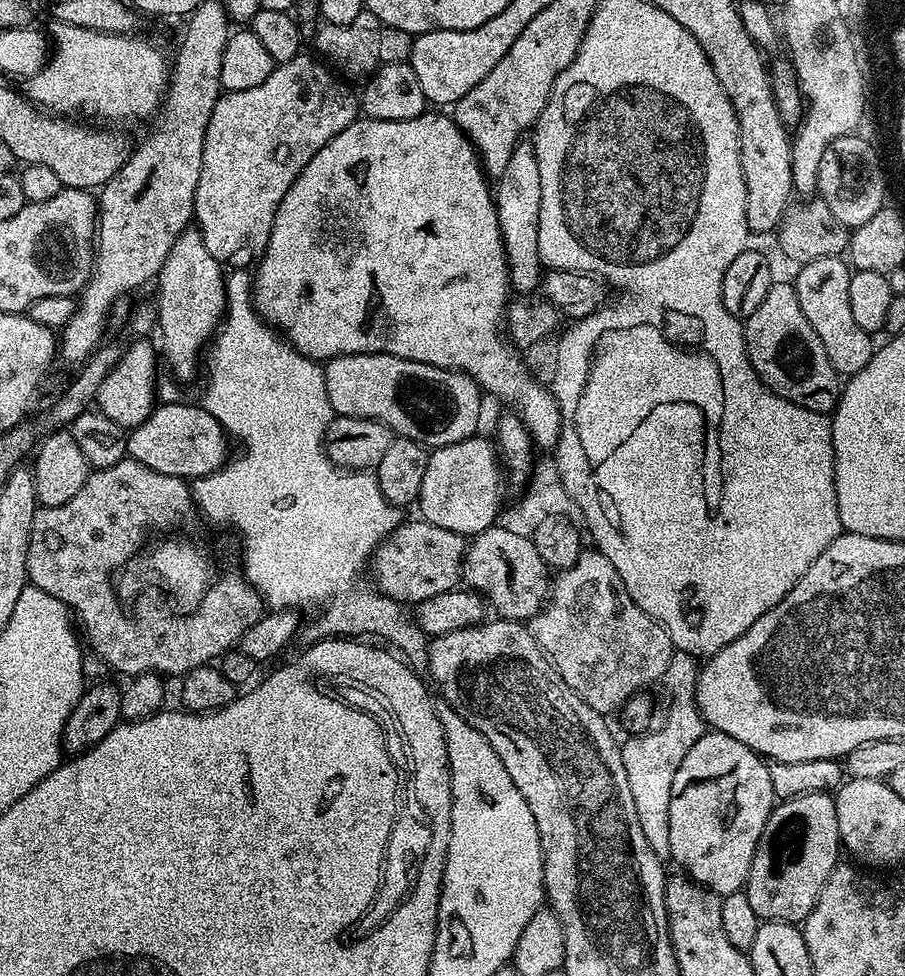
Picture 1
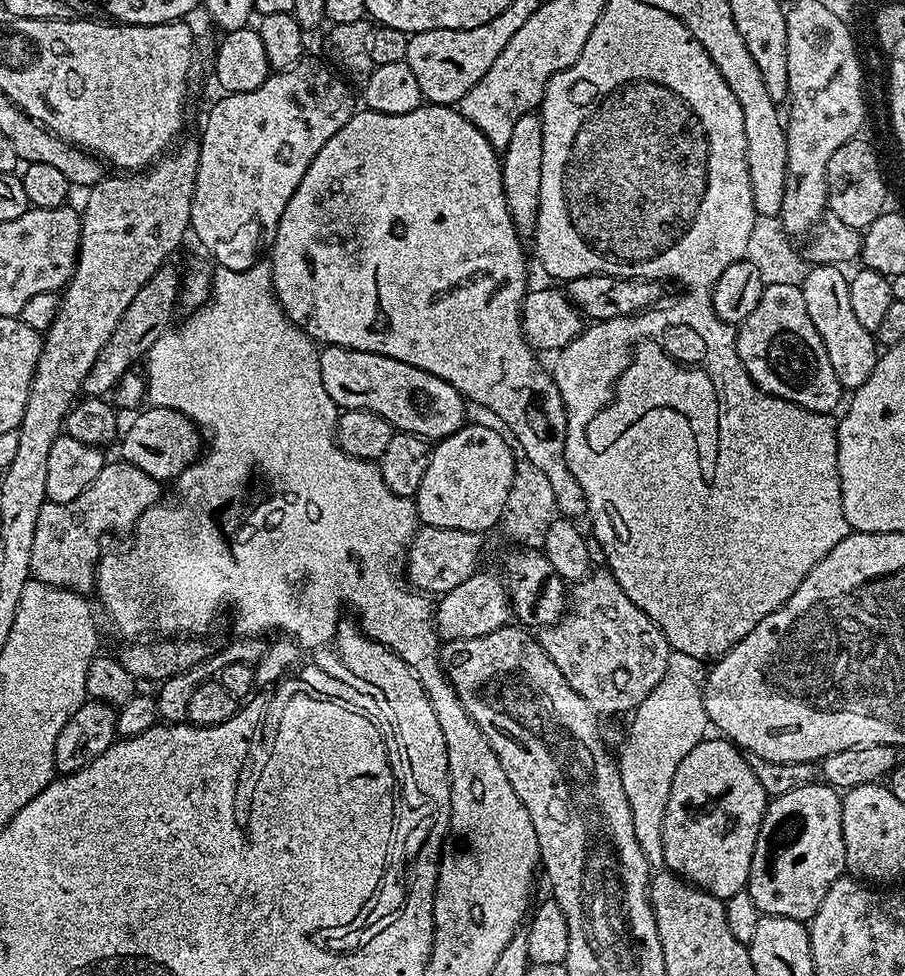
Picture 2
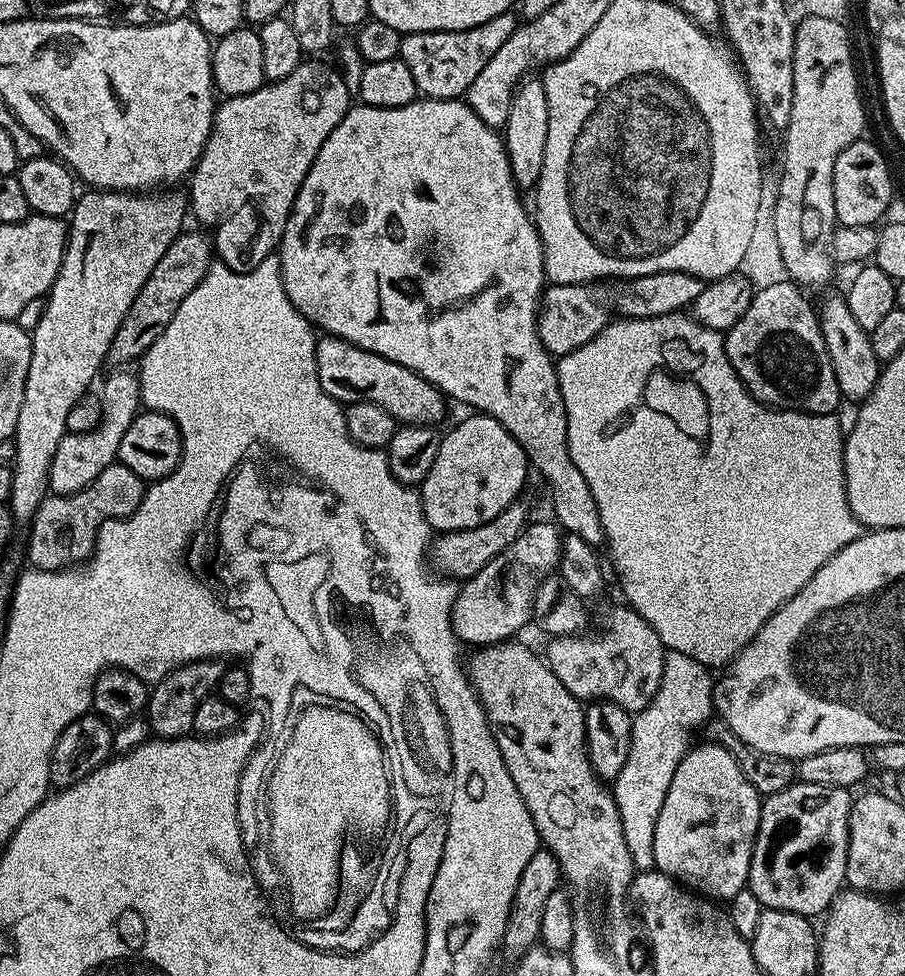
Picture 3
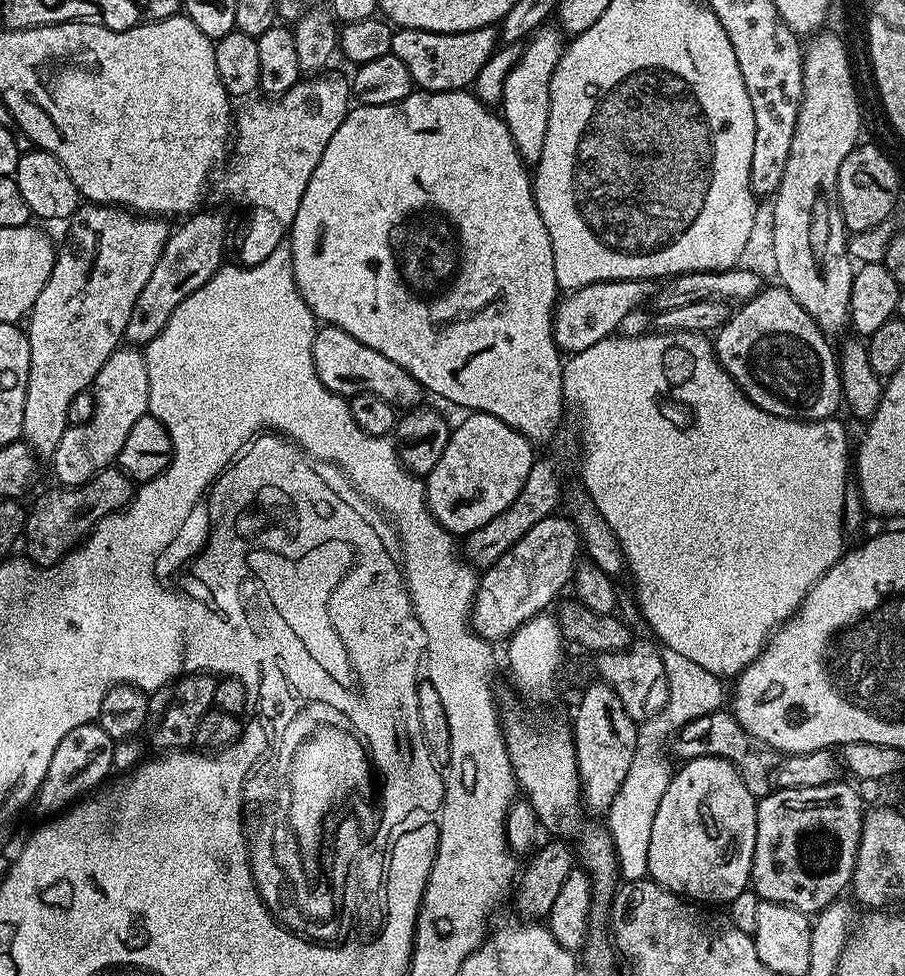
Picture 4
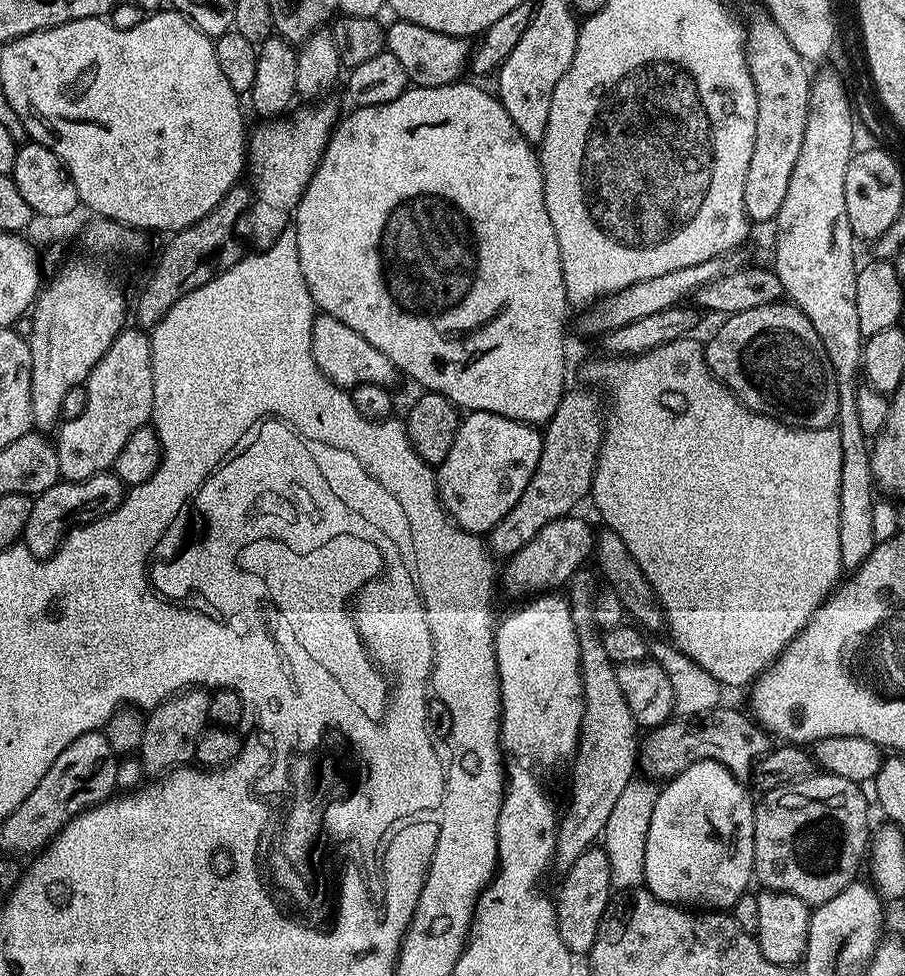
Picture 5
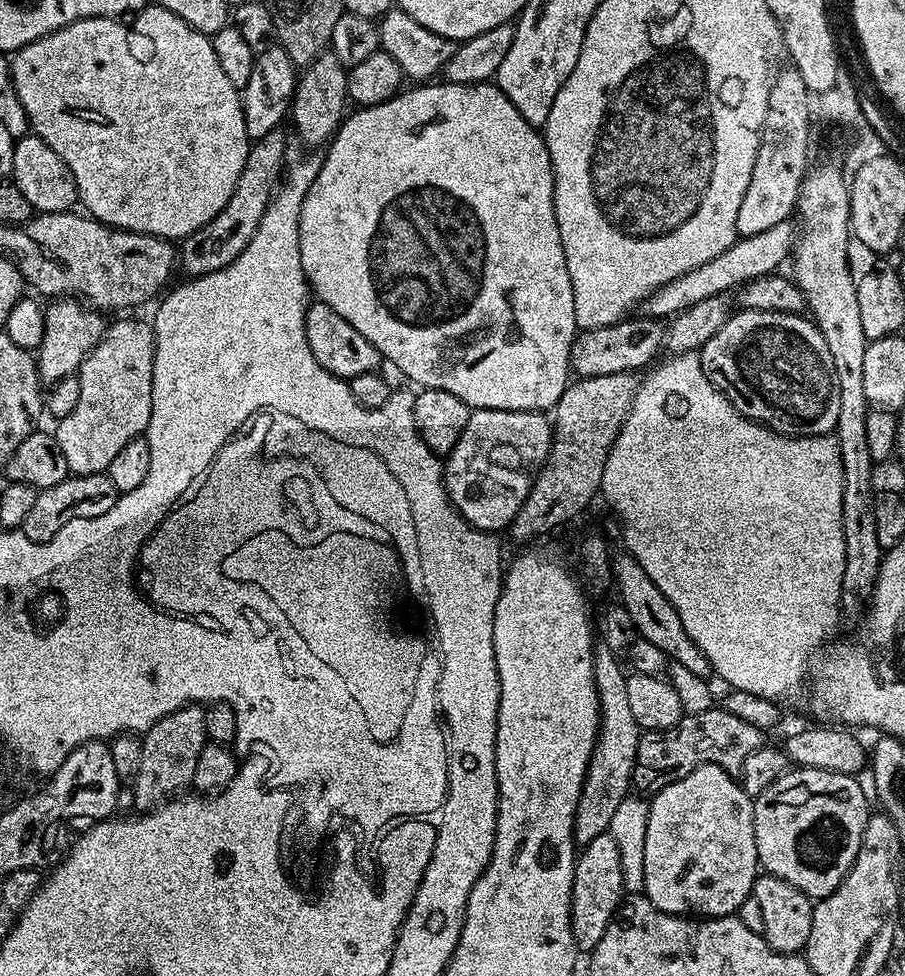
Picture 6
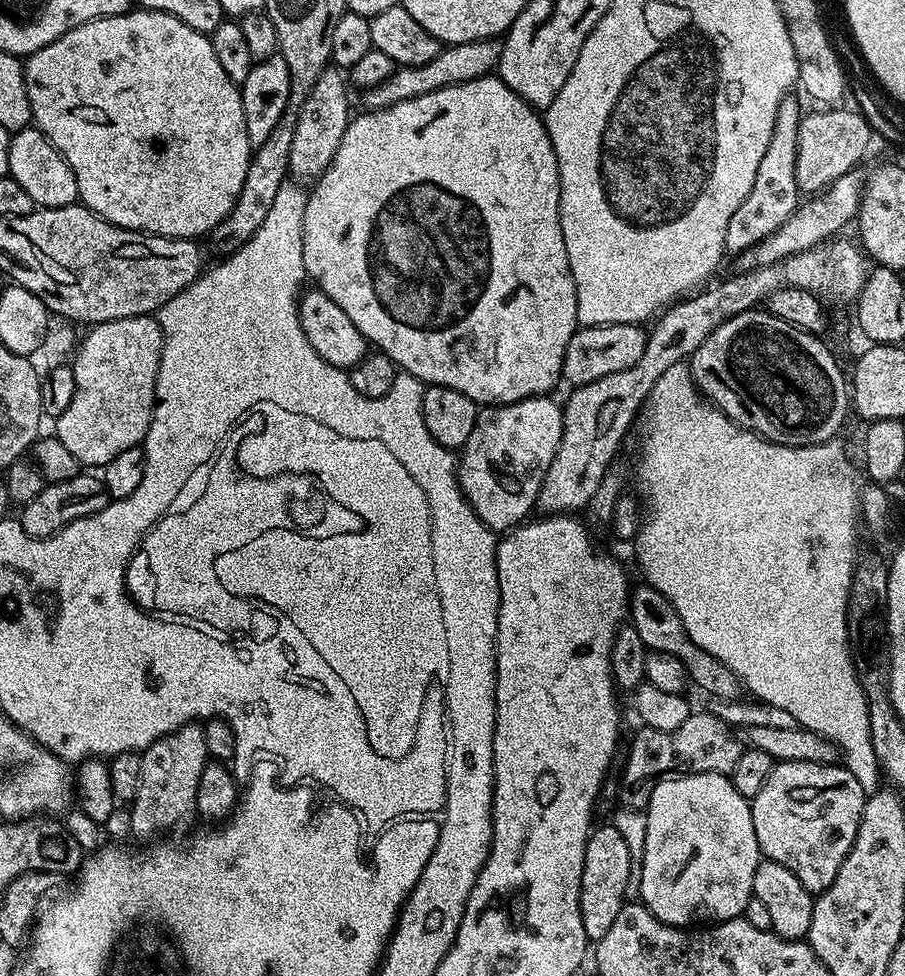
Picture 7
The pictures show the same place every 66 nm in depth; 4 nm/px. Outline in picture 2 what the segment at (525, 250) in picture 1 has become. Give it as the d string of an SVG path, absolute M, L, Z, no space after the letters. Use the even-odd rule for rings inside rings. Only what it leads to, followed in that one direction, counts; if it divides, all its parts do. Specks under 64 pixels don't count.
M535 111L527 112L515 123L510 133L510 142L506 142L502 149L500 173L506 206L516 227L516 235L521 238L535 237L542 194L542 122Z

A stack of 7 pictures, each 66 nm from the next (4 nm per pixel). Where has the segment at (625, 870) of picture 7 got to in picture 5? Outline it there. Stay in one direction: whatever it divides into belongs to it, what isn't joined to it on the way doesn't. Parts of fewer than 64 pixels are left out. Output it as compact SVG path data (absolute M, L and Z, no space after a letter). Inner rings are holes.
M603 847L587 848L578 858L578 862L574 862L574 866L570 866L570 870L563 873L561 880L564 881L560 884L560 893L555 893L554 896L558 934L562 934L562 942L566 942L573 957L584 958L594 946L600 923L609 911L610 897L614 892L610 862Z

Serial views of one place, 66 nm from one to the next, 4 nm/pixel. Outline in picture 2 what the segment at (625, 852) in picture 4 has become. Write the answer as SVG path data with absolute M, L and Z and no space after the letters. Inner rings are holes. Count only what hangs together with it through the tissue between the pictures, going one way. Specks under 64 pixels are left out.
M669 651L666 670L658 686L654 686L654 690L650 690L650 694L646 694L635 712L631 713L632 725L624 736L624 745L618 751L622 790L626 790L626 802L630 802L634 835L638 837L638 846L642 854L646 854L646 862L652 870L664 868L662 826L670 786L674 786L674 774L678 774L682 758L686 758L686 754L701 744L710 732L704 701L705 679L705 661L690 658L690 654Z

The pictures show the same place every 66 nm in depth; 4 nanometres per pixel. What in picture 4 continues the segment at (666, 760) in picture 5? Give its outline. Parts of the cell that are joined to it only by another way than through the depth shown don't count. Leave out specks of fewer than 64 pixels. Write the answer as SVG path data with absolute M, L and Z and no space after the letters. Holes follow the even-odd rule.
M728 710L711 712L702 718L694 718L689 724L682 726L674 733L670 741L670 752L673 757L676 755L677 761L680 762L702 758L703 756L720 756L726 762L730 762L734 766L734 770L738 770L746 790L750 790L750 794L757 798L768 795L774 784L774 769L778 763L777 753L772 750L766 750L766 745L758 738L754 738L754 734L742 730L742 726L736 720L736 717Z

